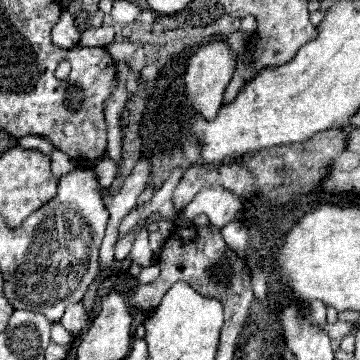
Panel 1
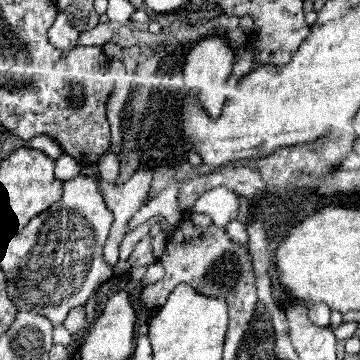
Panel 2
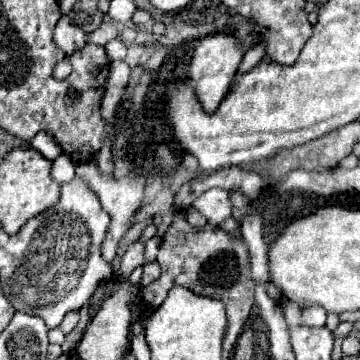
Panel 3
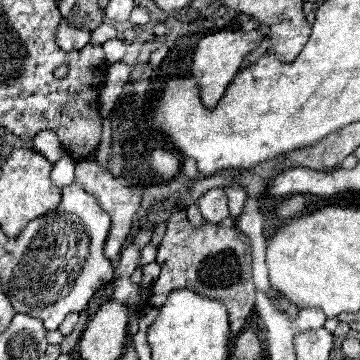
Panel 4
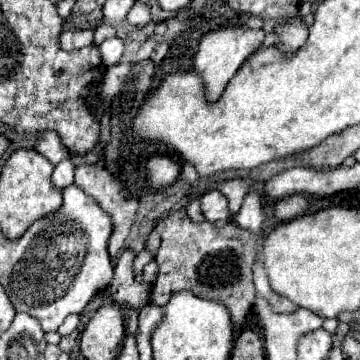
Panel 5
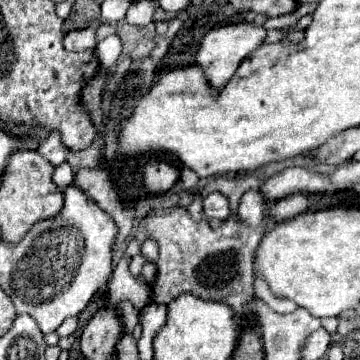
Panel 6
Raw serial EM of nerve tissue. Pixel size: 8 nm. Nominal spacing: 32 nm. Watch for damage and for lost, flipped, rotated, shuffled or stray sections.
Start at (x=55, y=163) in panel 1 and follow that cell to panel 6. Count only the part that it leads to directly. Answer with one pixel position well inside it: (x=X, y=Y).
(x=63, y=176)

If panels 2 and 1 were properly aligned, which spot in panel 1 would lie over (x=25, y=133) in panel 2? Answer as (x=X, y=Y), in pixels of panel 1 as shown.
(x=21, y=133)

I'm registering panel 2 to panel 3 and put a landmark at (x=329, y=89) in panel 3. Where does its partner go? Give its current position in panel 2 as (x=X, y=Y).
(x=325, y=89)

